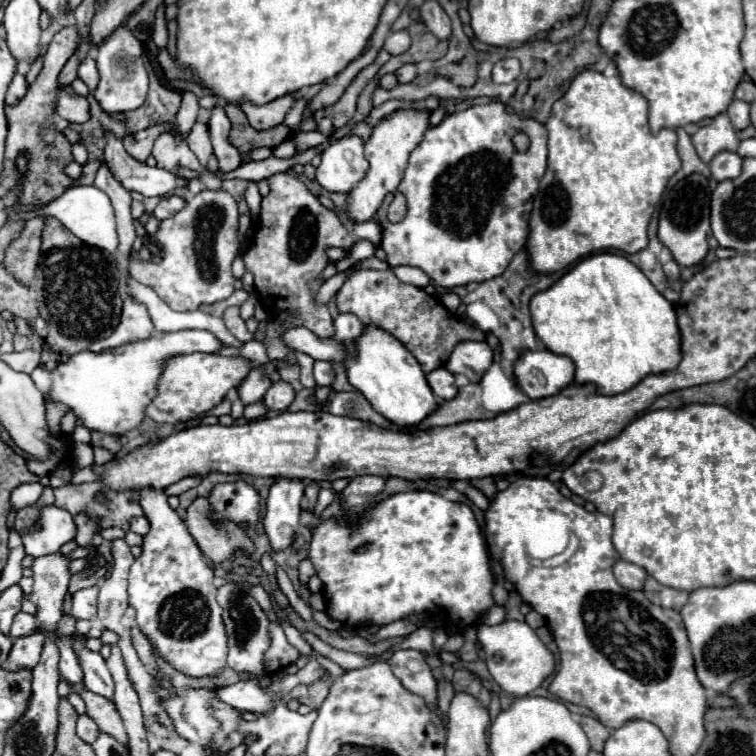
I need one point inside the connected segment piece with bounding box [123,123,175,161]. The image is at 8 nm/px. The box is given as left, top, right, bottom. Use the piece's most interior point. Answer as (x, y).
(138, 145)

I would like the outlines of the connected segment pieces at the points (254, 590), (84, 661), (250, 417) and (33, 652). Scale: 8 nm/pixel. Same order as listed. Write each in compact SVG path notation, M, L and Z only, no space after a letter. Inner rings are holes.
M253 586L247 593L256 600L263 610L267 611L273 608L271 595L261 586Z
M83 647L79 653L79 663L81 663L83 675L85 675L85 679L83 679L85 689L111 699L113 691L115 691L115 681L105 665L105 659L99 653Z
M255 403L255 405L247 405L245 407L245 413L243 413L243 419L247 421L255 421L255 419L261 419L265 415L265 405L263 403Z
M37 629L37 631L39 633L15 639L13 649L11 649L3 669L19 671L19 669L33 669L37 665L41 649L43 649L43 641L45 641L45 633L41 629Z

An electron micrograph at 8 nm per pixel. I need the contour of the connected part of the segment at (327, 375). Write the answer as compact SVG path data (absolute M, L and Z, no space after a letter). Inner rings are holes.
M315 361L313 377L315 377L315 381L317 381L317 387L331 387L333 381L335 381L333 365L327 363L327 361Z

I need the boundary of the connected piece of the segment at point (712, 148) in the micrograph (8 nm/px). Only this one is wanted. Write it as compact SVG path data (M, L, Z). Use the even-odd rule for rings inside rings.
M725 113L717 115L711 125L699 127L699 131L691 139L697 149L697 155L705 163L709 163L719 151L735 151L739 147L737 131Z

